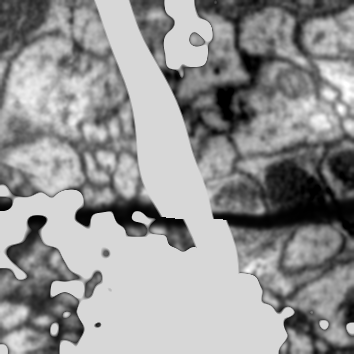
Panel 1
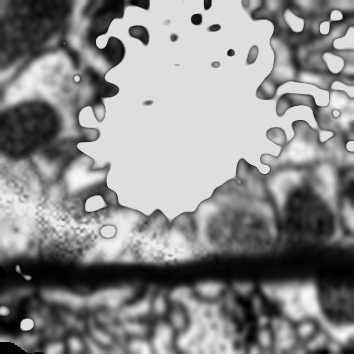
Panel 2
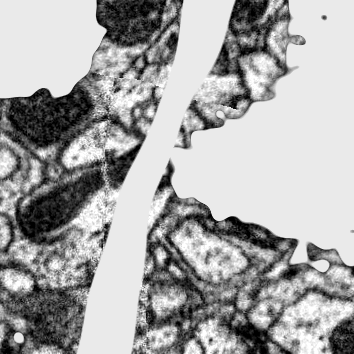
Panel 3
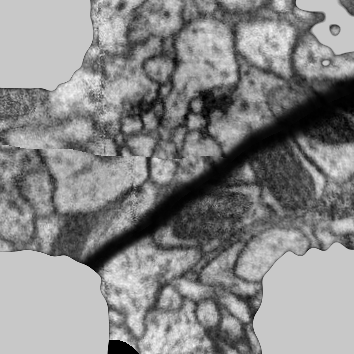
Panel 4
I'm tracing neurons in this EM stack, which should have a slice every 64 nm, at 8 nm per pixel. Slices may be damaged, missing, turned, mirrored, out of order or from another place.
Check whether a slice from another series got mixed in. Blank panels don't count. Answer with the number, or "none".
none

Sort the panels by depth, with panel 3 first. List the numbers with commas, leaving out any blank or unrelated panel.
3, 2, 1, 4

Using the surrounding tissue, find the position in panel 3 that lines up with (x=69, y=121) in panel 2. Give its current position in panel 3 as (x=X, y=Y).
(x=97, y=101)

